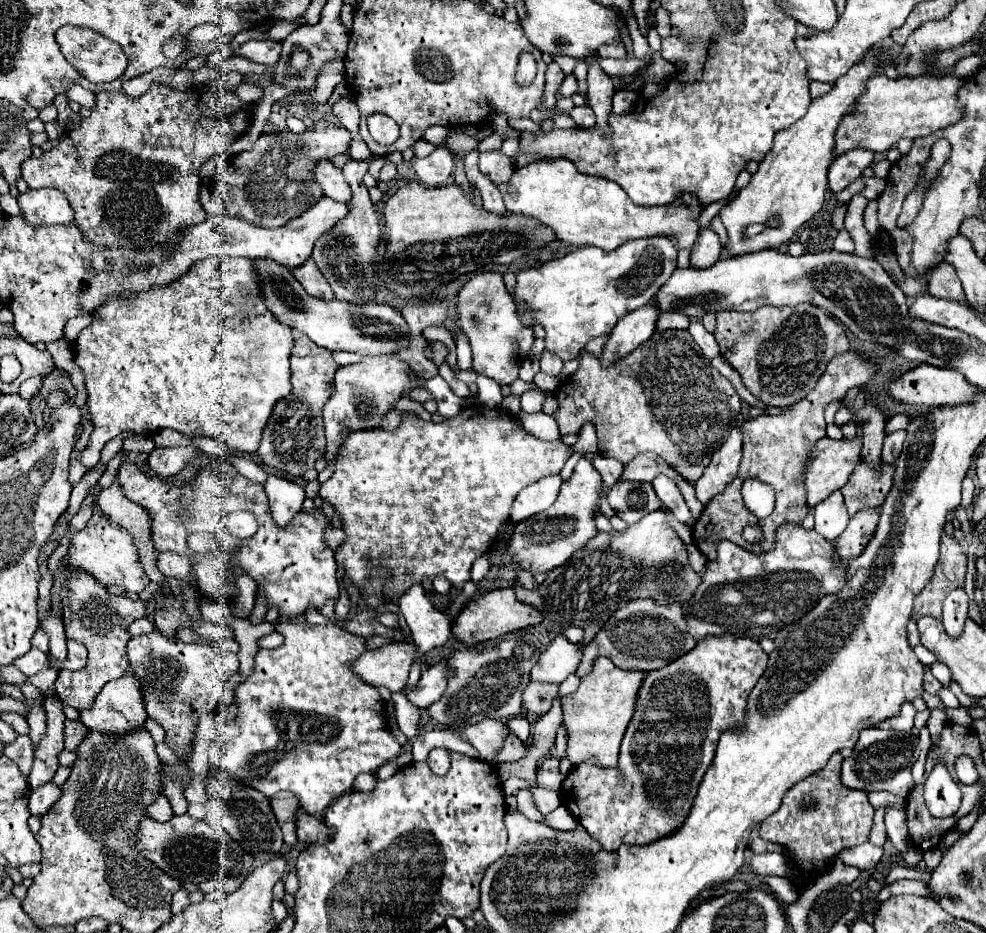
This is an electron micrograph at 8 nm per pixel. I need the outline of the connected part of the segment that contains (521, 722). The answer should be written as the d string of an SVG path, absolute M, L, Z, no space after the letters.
M515 716L515 718L509 718L509 720L505 720L509 726L511 726L511 730L519 736L519 740L523 740L523 742L527 742L527 738L529 738L529 734L531 734L531 724L527 722L527 718L523 718L523 716Z

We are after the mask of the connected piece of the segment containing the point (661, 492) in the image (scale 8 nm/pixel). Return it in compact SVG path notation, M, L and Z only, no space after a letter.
M661 474L651 484L653 484L659 500L663 502L663 508L671 510L679 522L683 522L683 524L693 524L695 522L685 500L683 500L683 496L681 496L681 492L679 492L679 488L675 486L673 480L669 480L667 476Z

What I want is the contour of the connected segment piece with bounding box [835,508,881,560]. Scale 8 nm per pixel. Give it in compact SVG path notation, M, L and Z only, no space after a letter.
M865 508L861 512L857 512L855 516L851 516L849 526L835 540L837 554L841 554L841 558L851 560L863 552L863 548L869 544L869 540L875 534L879 514L881 514L879 508Z

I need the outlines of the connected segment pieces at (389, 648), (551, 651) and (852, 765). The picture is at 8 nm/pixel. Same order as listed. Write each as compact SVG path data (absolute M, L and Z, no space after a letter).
M391 642L377 650L363 652L355 662L351 662L351 670L365 684L399 692L405 686L415 656L417 652L411 642Z
M557 636L533 666L531 682L561 684L571 672L577 670L579 660L581 660L581 650L563 636Z
M865 728L853 748L851 758L845 758L841 768L841 782L853 790L887 790L899 796L909 796L913 790L911 766L919 758L919 738L915 734L897 734L895 730Z

